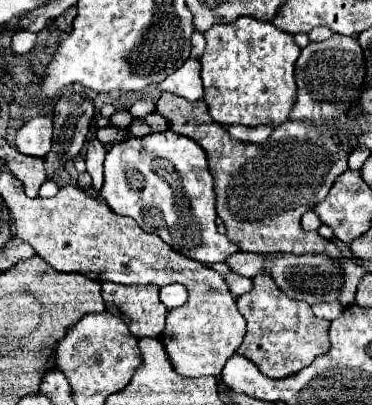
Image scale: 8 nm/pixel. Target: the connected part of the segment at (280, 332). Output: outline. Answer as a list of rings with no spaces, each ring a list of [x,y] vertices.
[[[256,275],[254,289],[238,297],[238,309],[244,315],[248,327],[238,355],[250,359],[270,379],[284,379],[300,369],[308,367],[318,355],[328,353],[328,321],[312,315],[312,309],[304,301],[294,301],[282,293],[268,275]]]

